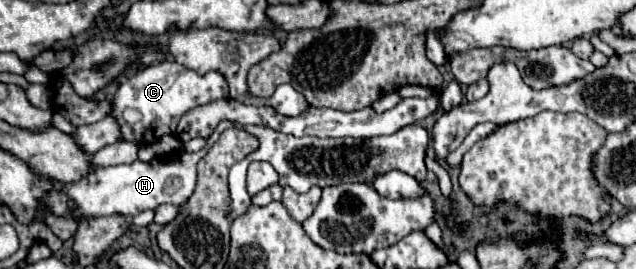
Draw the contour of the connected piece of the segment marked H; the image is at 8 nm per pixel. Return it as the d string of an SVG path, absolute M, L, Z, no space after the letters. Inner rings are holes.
M224 120L218 124L218 128L214 134L207 140L207 144L200 152L170 152L170 154L162 154L150 162L142 162L136 160L132 164L120 164L120 166L108 166L108 168L96 168L94 172L90 172L86 178L82 178L82 182L70 182L70 184L62 184L64 192L60 194L50 194L50 198L46 200L48 208L62 216L62 214L76 214L82 218L90 218L90 216L112 216L112 214L122 214L122 216L136 216L148 208L158 208L160 204L176 204L182 206L190 200L190 196L194 194L196 188L196 164L198 160L208 152L222 132L230 126L236 126L230 120ZM68 198L74 200L76 208L70 210L68 208Z

